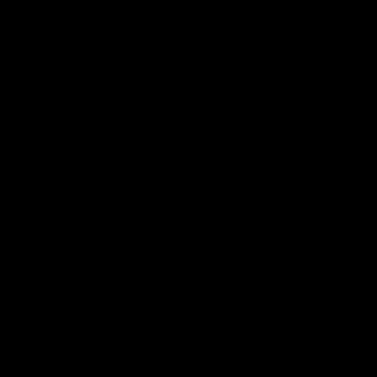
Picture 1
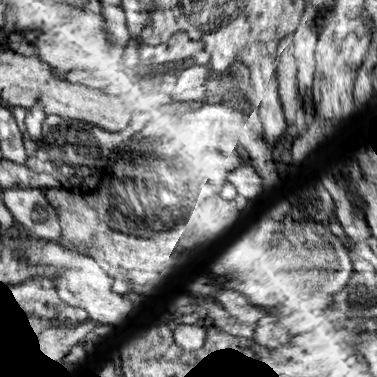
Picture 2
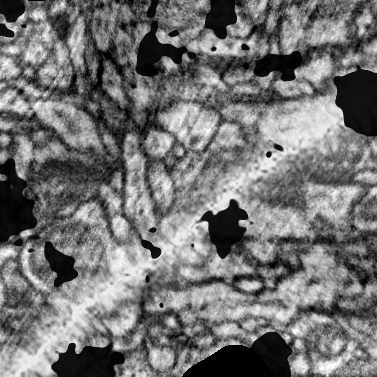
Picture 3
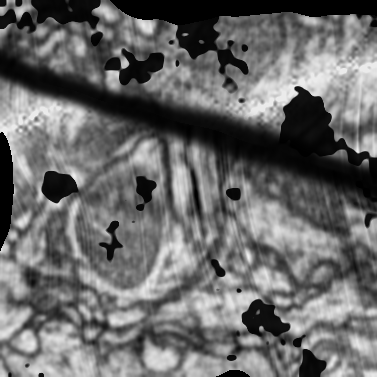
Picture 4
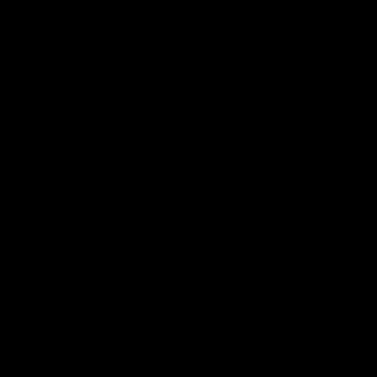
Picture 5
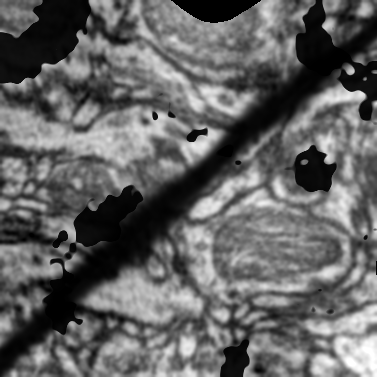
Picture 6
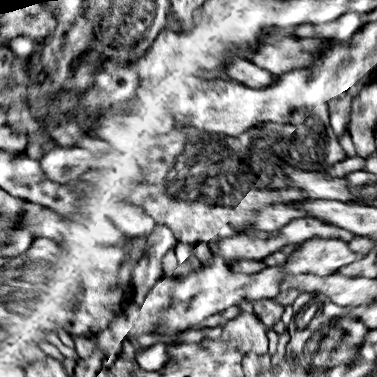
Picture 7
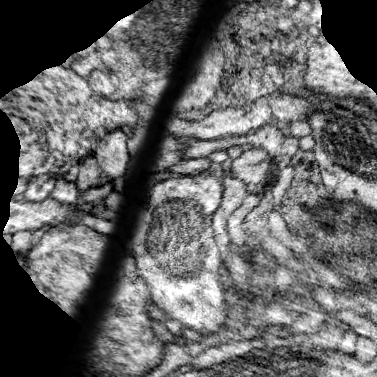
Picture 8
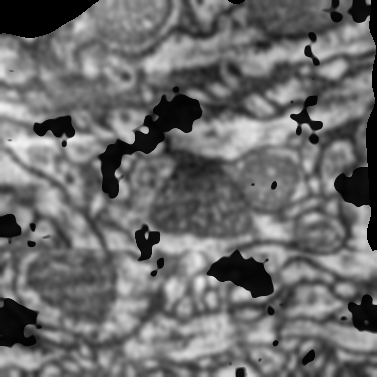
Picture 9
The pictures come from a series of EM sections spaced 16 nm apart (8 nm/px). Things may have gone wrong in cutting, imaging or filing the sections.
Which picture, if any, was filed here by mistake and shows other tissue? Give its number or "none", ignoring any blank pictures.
8

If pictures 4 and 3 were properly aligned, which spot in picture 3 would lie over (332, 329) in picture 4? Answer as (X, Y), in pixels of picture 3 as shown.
(323, 311)

